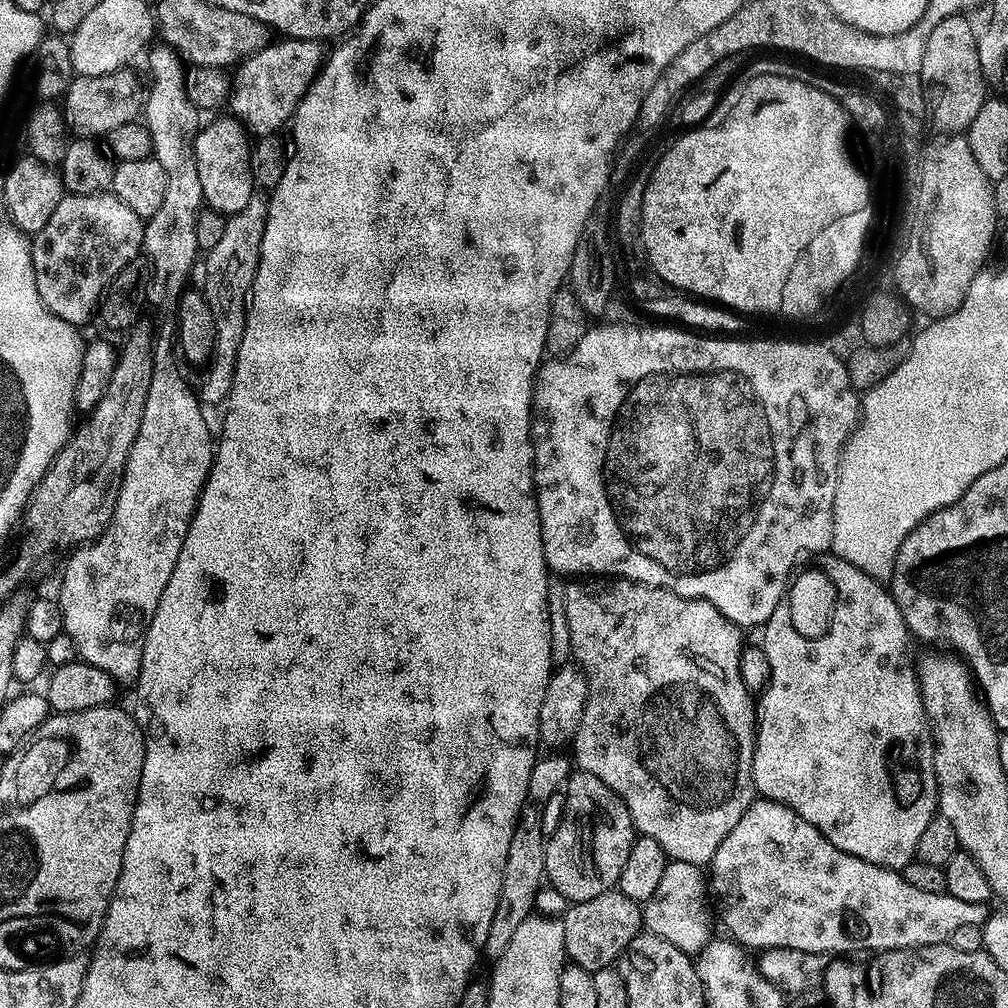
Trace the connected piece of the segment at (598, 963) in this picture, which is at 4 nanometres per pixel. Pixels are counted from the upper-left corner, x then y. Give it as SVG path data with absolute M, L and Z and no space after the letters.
M618 890L598 894L598 898L586 898L586 902L572 904L562 916L566 930L566 956L569 961L597 972L611 968L630 946L632 939L642 930L644 914L637 901L626 898Z

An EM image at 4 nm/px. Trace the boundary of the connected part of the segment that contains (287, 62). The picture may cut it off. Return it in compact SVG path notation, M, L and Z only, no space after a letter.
M287 38L273 39L265 48L240 61L235 65L234 73L230 80L230 91L226 101L231 115L244 125L253 137L270 136L279 133L280 127L287 125L296 113L296 107L306 90L312 84L312 79L320 73L320 65L326 59L326 52L319 40L289 40Z

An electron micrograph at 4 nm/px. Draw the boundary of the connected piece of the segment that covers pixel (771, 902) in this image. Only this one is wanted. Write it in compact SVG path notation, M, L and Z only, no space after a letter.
M763 798L753 799L746 814L742 814L742 818L738 818L734 830L730 830L730 834L726 834L726 838L722 838L718 850L714 850L714 858L710 865L710 896L713 901L716 899L714 908L718 913L719 923L721 920L725 930L728 931L725 933L737 944L743 944L749 950L789 948L790 950L835 954L834 952L860 952L863 948L873 948L873 953L879 954L892 952L895 948L921 948L951 941L954 930L958 930L958 926L981 926L990 915L988 904L962 902L959 898L949 896L947 892L926 894L923 890L910 886L910 882L906 882L906 878L899 871L871 864L862 858L854 858L854 854L846 854L842 850L838 850L838 846L834 846L834 842L830 842L819 830L810 826L810 822L806 822L806 818L802 818L784 804Z

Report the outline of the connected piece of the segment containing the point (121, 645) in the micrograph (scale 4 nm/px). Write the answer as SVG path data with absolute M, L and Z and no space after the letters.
M160 46L152 56L152 89L149 92L147 89L142 104L142 123L148 127L152 139L152 156L158 166L166 170L166 199L144 225L142 252L152 265L146 304L149 309L156 311L146 410L142 410L142 426L138 426L138 438L134 438L134 446L130 446L114 514L104 527L103 534L92 543L75 549L65 559L69 560L64 564L64 577L60 580L60 596L58 595L64 619L63 632L74 642L77 657L90 666L98 666L98 670L112 677L120 686L135 685L140 676L146 630L154 618L154 610L158 610L158 598L162 598L162 590L166 590L170 574L174 574L174 562L178 562L186 530L190 526L192 515L196 513L196 504L200 500L204 484L208 481L214 455L214 428L208 425L208 420L204 417L205 405L194 391L193 385L192 388L188 385L188 380L180 369L176 335L176 307L180 295L186 291L187 284L184 283L200 252L198 214L205 207L196 161L196 136L202 127L202 116L186 98L184 70L185 65L180 57L171 48Z

